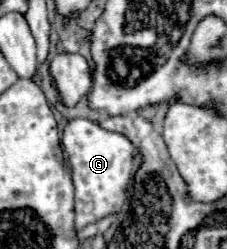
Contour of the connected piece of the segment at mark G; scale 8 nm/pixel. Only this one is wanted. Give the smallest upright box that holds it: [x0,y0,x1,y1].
[62,118,136,230]

